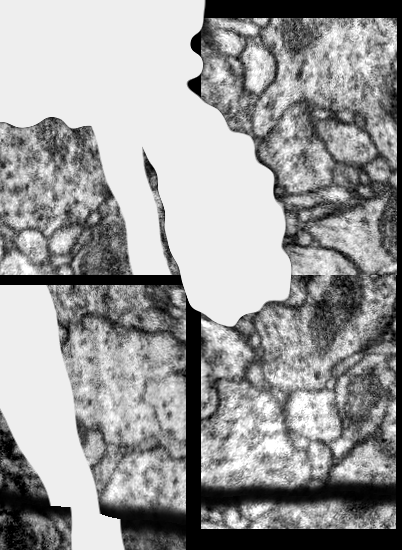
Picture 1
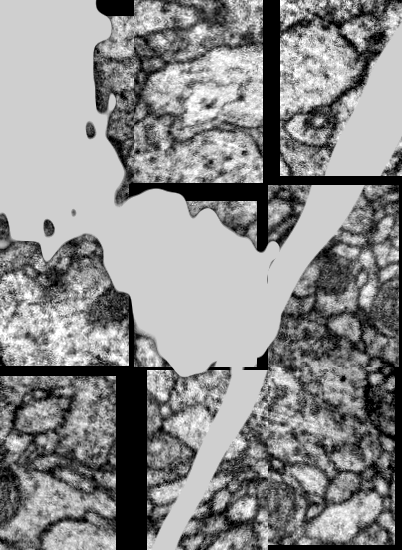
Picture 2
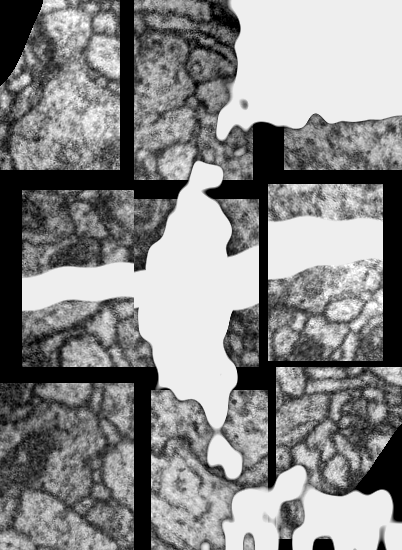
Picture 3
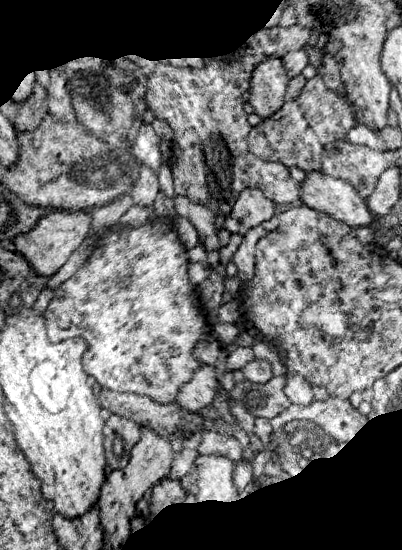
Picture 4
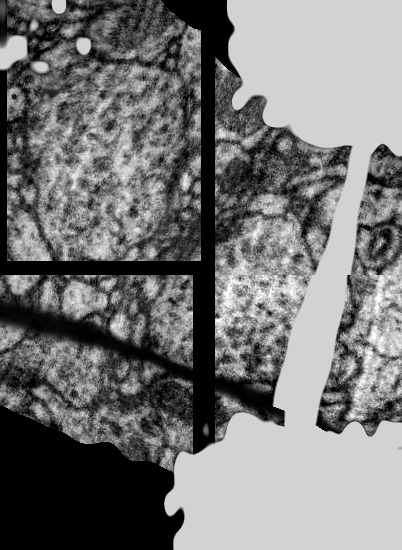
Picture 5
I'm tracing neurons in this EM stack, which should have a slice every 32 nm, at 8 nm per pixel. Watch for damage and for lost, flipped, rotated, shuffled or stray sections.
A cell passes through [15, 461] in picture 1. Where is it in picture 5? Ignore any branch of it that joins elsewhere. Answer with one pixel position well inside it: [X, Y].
[371, 248]

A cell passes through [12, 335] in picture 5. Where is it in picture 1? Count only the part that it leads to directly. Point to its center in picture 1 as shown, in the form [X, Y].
[345, 143]

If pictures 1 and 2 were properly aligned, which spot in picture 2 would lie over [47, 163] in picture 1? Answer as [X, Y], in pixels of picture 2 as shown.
[322, 414]

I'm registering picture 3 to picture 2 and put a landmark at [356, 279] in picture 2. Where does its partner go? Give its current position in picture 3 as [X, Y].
[330, 356]

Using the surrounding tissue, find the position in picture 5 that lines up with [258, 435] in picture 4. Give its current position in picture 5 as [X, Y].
[260, 139]

